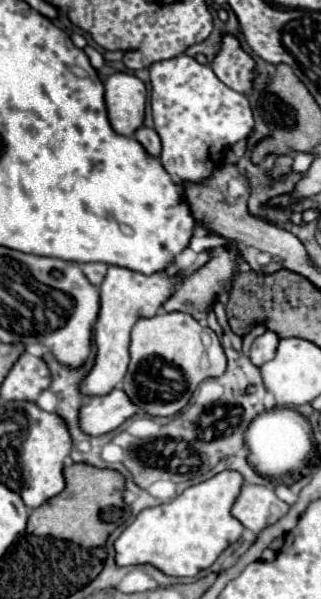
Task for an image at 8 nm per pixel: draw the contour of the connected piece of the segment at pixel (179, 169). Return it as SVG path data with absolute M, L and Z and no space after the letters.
M182 55L168 61L158 61L150 65L150 105L152 105L152 117L154 117L154 129L162 139L162 153L160 163L162 167L172 175L174 181L200 181L212 173L212 169L222 161L222 151L230 147L232 143L244 139L252 127L254 117L252 109L242 93L232 91L226 87L212 71L210 65L200 65L194 57Z

